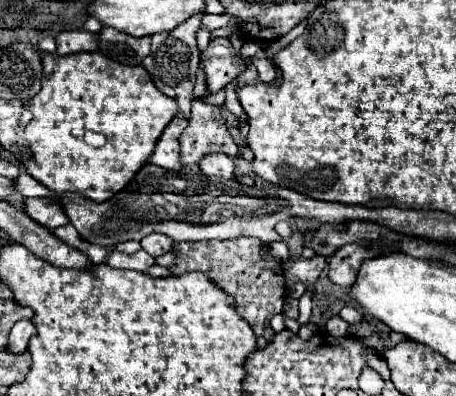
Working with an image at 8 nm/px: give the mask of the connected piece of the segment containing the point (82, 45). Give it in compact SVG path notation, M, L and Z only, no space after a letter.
M75 29L57 35L57 55L69 55L81 51L97 51L97 33Z

